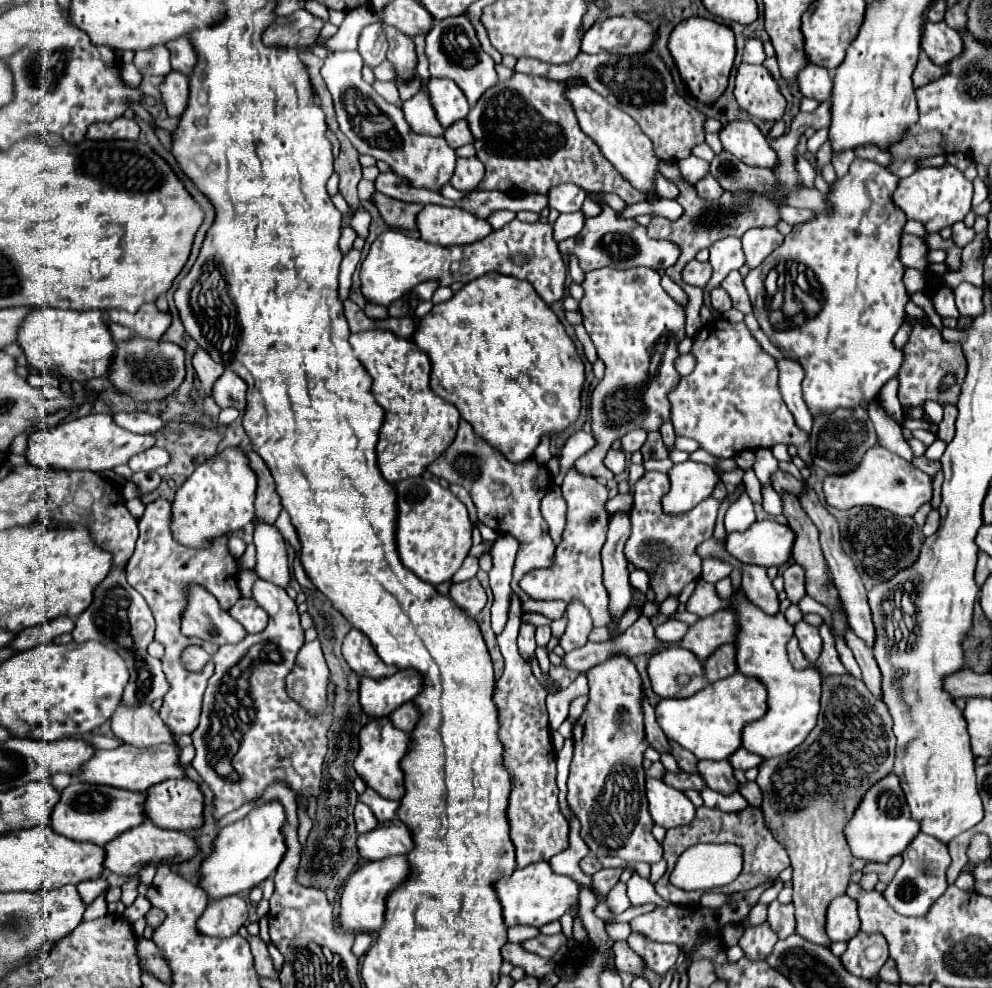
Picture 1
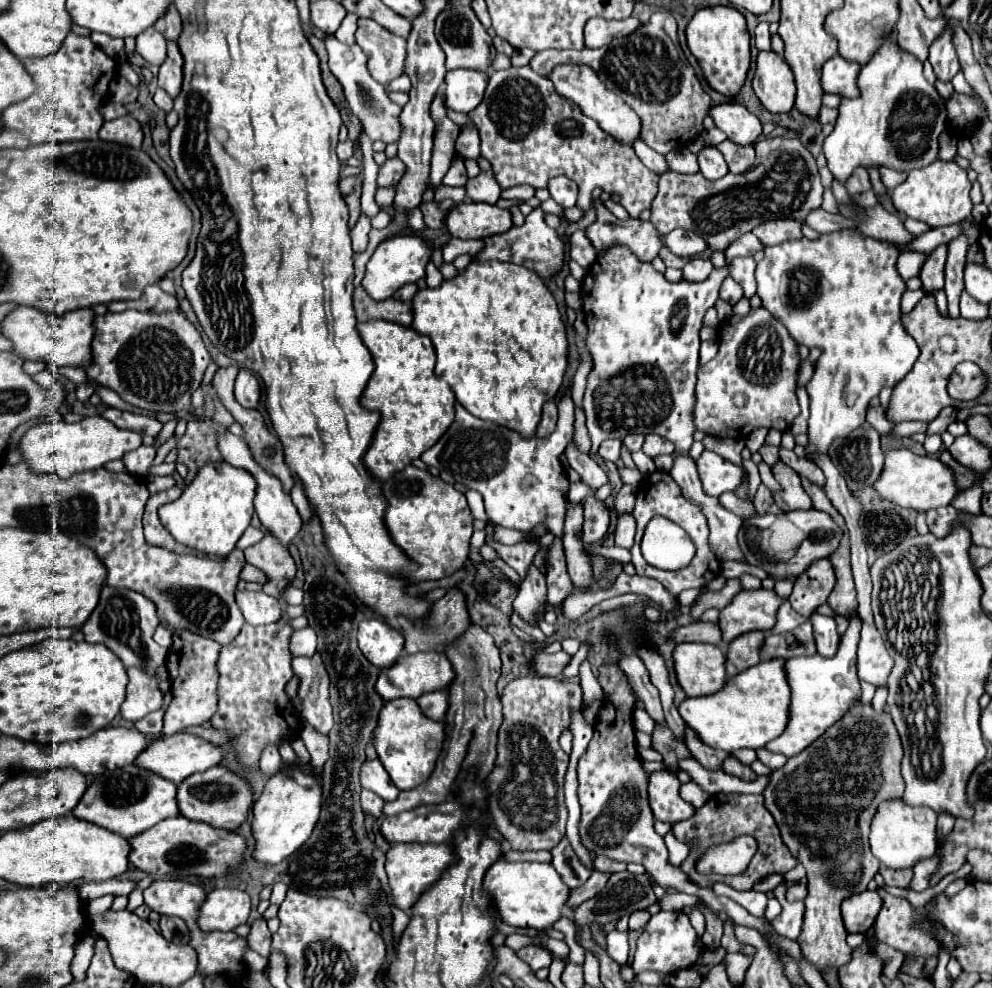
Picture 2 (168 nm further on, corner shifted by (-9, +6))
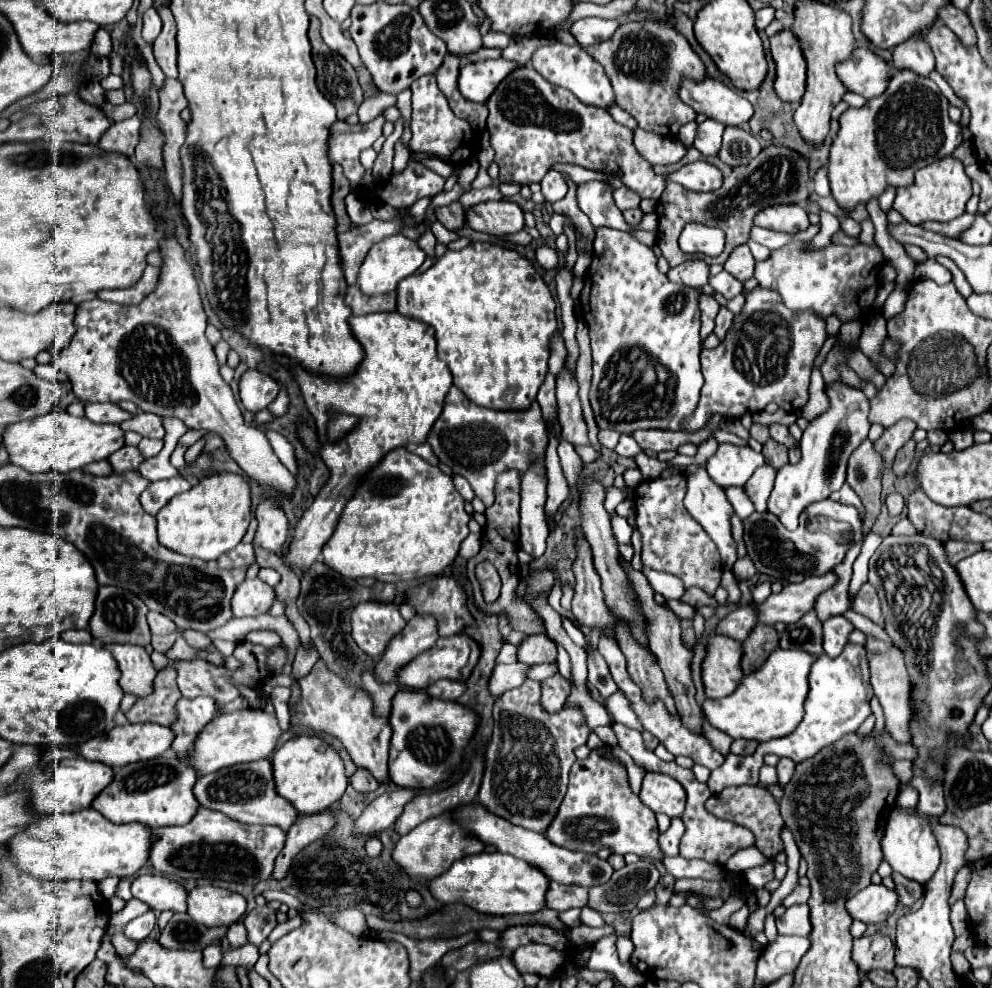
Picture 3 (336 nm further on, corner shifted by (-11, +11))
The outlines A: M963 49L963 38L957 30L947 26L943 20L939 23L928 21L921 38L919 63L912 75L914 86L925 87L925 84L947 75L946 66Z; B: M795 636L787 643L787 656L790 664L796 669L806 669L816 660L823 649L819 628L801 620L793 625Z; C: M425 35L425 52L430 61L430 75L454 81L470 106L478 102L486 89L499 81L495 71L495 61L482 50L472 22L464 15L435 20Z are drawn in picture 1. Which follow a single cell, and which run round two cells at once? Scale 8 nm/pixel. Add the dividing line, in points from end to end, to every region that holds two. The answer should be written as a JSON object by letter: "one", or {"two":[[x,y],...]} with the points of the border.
{"A":{"two":[[921,52],[935,64],[945,67]]},"B":{"two":[[795,636],[799,649],[811,664]]},"C":"one"}

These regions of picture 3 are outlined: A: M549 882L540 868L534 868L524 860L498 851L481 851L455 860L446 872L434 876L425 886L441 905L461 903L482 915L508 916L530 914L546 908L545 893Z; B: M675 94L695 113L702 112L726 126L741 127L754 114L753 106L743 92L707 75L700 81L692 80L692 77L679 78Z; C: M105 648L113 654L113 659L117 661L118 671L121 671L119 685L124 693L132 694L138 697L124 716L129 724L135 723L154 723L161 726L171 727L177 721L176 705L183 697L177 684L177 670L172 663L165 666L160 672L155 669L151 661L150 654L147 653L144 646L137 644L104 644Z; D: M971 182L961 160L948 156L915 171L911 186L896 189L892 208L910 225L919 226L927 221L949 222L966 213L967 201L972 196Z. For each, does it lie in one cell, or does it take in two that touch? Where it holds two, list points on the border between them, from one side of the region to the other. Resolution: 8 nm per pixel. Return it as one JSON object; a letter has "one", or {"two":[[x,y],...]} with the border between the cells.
{"A":"one","B":"one","C":{"two":[[157,672],[152,680],[151,689],[146,695],[138,697]]},"D":"one"}

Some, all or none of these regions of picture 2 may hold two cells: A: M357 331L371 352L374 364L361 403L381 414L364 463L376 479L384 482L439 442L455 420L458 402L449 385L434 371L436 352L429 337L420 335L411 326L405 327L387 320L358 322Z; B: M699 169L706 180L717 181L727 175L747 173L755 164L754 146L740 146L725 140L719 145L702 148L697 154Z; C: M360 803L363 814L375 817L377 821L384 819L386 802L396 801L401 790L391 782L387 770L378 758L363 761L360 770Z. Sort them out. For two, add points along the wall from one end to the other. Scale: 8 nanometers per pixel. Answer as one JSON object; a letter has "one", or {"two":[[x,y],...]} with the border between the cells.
{"A":"one","B":{"two":[[716,146],[722,154],[728,171]]},"C":{"two":[[362,789],[367,788],[386,801]]}}

